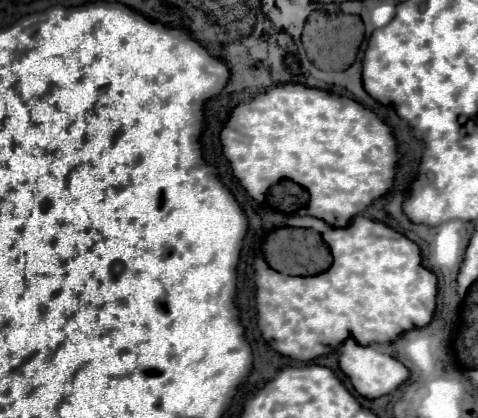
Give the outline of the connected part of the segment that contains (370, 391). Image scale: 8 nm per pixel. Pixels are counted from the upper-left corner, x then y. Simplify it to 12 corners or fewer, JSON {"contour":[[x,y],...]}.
{"contour":[[348,338],[342,372],[370,400],[394,392],[410,376],[390,354]]}

